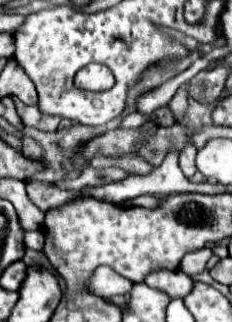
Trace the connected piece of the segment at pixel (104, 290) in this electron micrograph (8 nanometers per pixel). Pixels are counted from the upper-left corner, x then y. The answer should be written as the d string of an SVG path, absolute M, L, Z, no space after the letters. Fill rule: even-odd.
M99 266L93 274L93 278L89 278L91 292L101 296L101 298L111 298L115 294L127 294L131 290L131 286L133 286L131 280L121 278L109 266Z

